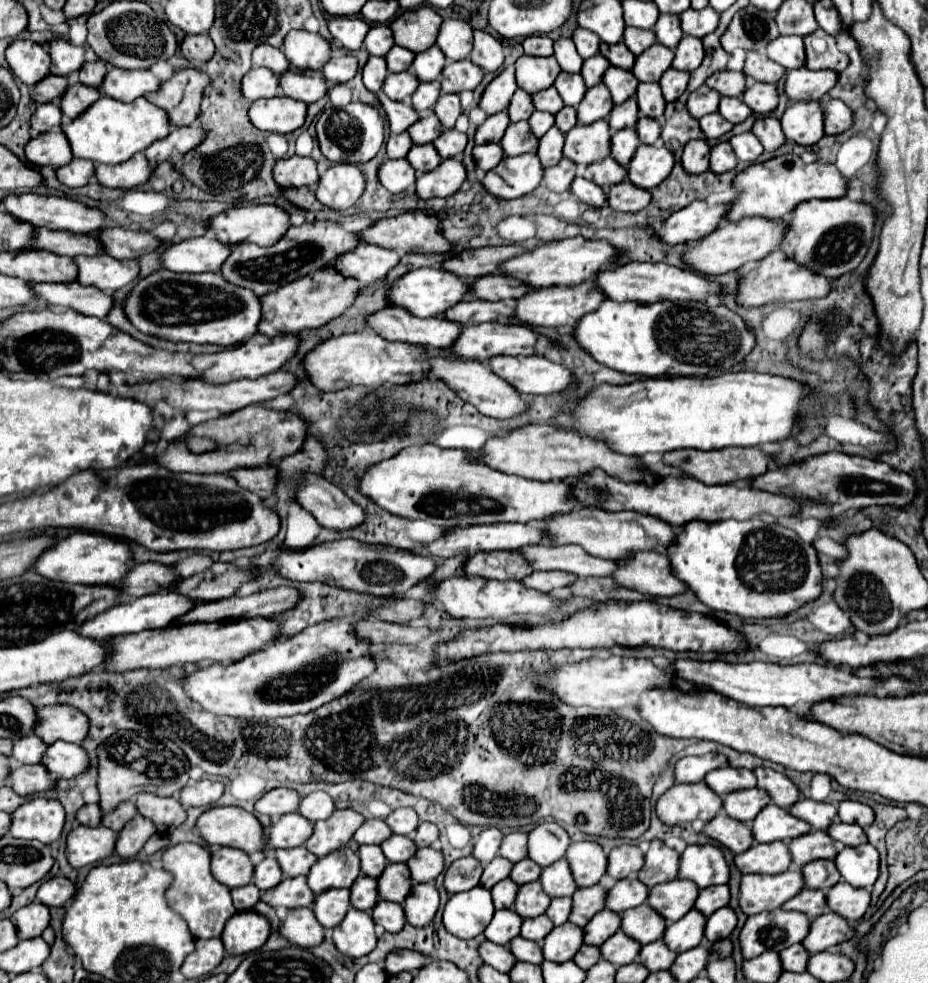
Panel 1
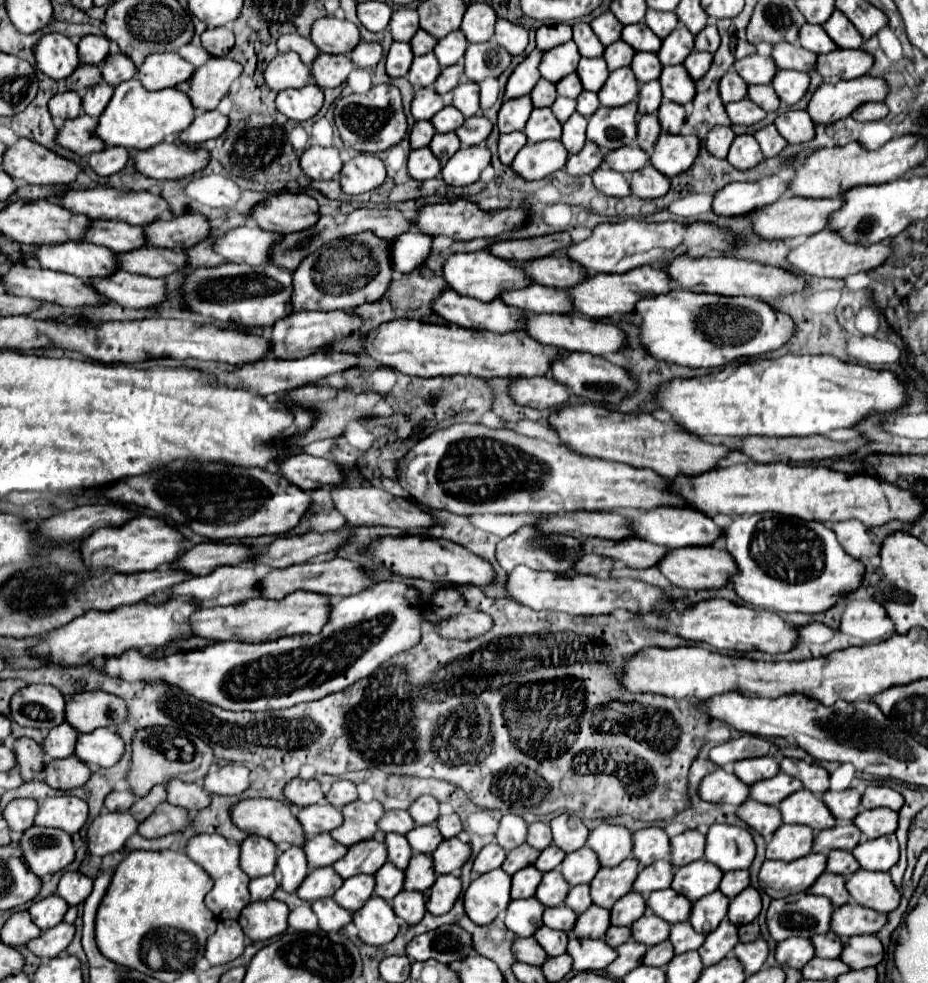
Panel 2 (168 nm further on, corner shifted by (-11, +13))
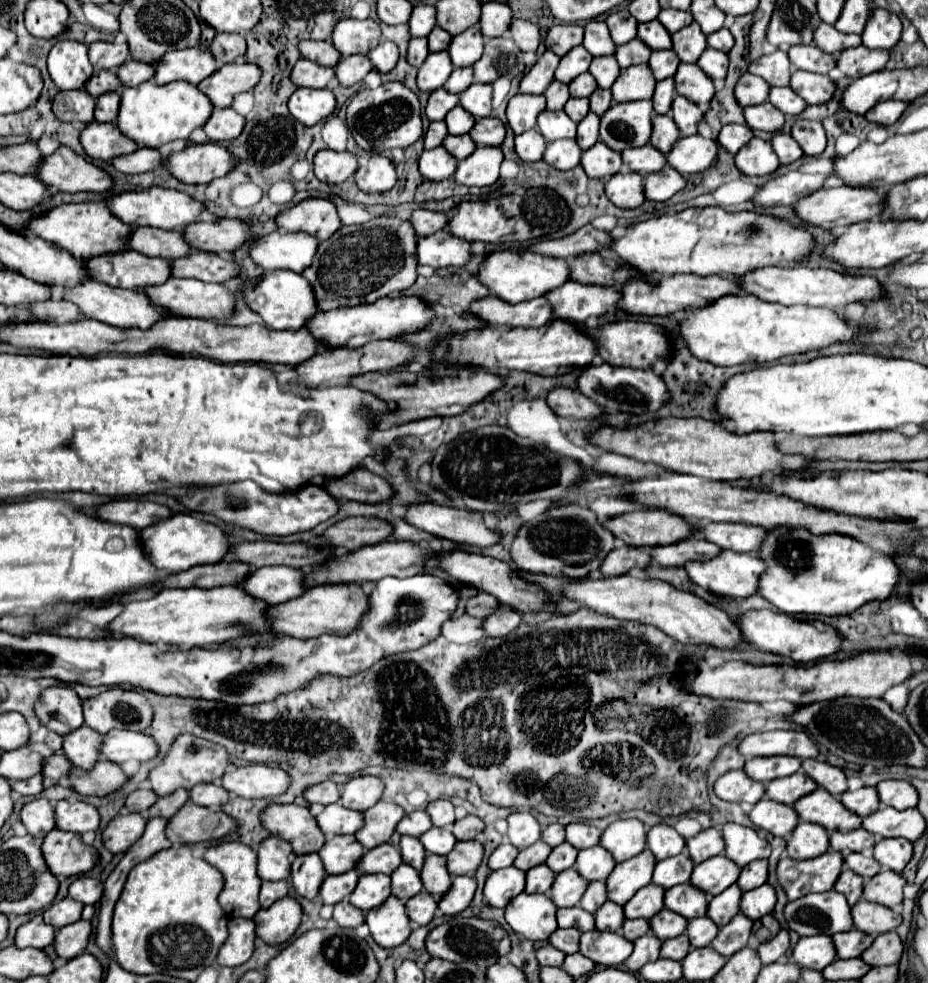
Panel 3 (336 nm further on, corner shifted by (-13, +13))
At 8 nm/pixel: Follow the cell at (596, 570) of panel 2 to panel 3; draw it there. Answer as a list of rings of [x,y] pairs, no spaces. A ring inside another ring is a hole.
[[[623,543],[607,555],[607,561],[603,561],[601,565],[601,573],[605,577],[617,577],[629,573],[629,569],[633,567],[641,567],[641,569],[649,567],[649,563],[651,563],[651,555],[645,547],[633,547]]]

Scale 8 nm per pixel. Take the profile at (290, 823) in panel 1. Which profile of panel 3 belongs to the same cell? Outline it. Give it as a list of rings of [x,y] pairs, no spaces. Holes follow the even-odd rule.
[[[331,803],[317,815],[317,823],[325,837],[335,835],[351,835],[357,833],[365,825],[365,817],[359,811],[351,811],[341,803]]]

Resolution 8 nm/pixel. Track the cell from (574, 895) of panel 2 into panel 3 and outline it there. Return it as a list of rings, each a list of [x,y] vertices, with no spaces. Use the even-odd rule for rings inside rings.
[[[593,881],[587,887],[583,899],[579,901],[579,907],[583,907],[589,913],[595,913],[605,901],[607,901],[607,885],[605,885],[605,881]]]

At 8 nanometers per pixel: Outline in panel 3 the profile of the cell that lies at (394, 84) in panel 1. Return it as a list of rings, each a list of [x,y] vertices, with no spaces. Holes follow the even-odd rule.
[[[449,51],[429,53],[427,61],[419,67],[417,85],[419,85],[421,91],[431,93],[431,91],[445,85],[451,71],[453,71],[453,63],[451,63],[451,57],[449,57]]]

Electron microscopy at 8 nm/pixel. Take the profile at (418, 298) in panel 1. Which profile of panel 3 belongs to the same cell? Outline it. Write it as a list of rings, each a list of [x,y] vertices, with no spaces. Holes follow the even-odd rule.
[[[503,249],[503,251],[491,253],[479,271],[479,279],[487,285],[487,289],[511,303],[543,297],[545,293],[567,283],[569,277],[571,277],[571,271],[565,259],[543,257],[531,251],[515,251],[515,249]]]

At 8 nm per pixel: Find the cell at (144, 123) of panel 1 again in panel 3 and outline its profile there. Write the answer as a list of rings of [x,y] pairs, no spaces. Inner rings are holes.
[[[145,81],[137,87],[123,89],[119,107],[119,129],[139,143],[139,147],[161,147],[175,139],[189,139],[191,131],[203,127],[213,113],[211,99],[187,81],[173,81],[167,85],[155,85]]]

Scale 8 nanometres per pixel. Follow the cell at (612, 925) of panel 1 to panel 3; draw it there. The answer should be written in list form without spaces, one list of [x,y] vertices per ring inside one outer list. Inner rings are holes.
[[[649,883],[647,887],[639,889],[629,903],[623,905],[625,917],[627,919],[637,919],[637,917],[651,919],[655,913],[659,913],[665,907],[663,897],[665,897],[665,887]]]

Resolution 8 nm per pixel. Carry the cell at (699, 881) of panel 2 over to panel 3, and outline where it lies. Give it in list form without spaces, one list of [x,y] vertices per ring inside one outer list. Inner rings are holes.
[[[717,855],[717,857],[711,857],[703,863],[699,863],[693,869],[691,883],[695,883],[709,897],[715,897],[717,893],[721,893],[729,885],[733,885],[739,879],[739,875],[741,875],[739,865],[735,865],[725,855]]]

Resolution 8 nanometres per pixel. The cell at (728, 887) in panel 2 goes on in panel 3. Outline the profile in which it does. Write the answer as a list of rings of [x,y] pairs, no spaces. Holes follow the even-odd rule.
[[[759,859],[759,861],[751,861],[749,865],[743,867],[739,879],[737,879],[737,885],[743,889],[743,891],[751,891],[755,887],[761,887],[763,883],[767,883],[767,877],[769,877],[769,871],[767,871],[769,863],[767,859]]]

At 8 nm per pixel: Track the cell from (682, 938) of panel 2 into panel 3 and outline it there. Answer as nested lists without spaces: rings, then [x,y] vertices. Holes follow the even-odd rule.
[[[699,917],[699,919],[689,921],[685,933],[689,935],[693,947],[707,947],[719,933],[719,927],[709,917]]]

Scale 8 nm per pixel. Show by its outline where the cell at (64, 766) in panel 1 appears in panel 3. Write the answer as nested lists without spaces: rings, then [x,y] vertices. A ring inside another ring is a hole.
[[[111,731],[103,741],[103,757],[115,763],[125,763],[129,759],[149,761],[159,755],[159,745],[147,733],[137,731]]]

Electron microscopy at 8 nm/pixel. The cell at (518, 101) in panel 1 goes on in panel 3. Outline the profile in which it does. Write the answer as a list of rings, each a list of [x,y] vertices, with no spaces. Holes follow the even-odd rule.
[[[553,81],[549,85],[549,89],[545,91],[545,97],[547,97],[547,109],[555,111],[555,109],[563,109],[565,103],[569,101],[571,93],[569,93],[569,85],[561,83],[561,81]]]

